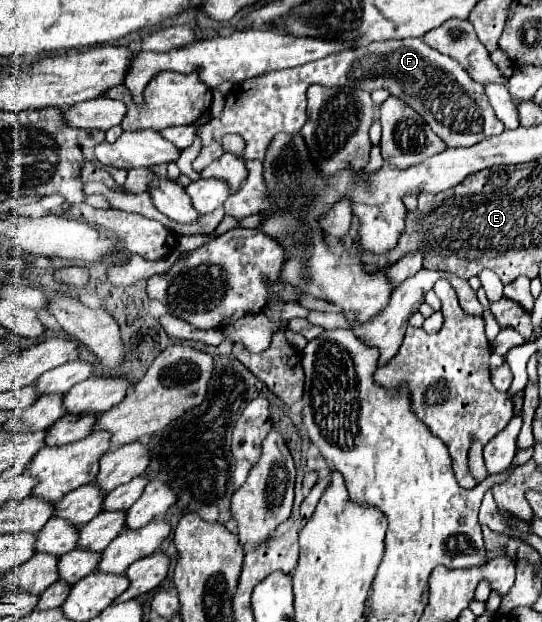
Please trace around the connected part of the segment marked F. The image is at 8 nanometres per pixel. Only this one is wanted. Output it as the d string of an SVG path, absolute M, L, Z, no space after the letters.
M421 38L373 42L355 50L341 50L341 54L331 54L329 58L321 58L305 66L275 70L233 86L225 96L225 108L221 116L211 118L199 128L201 152L193 160L193 170L201 172L207 164L225 154L225 134L239 134L245 140L241 154L243 160L263 162L265 150L269 148L269 142L273 142L275 134L301 132L303 124L307 122L305 92L311 84L321 84L325 88L351 86L369 92L387 88L393 96L405 100L413 110L417 110L447 146L473 146L483 138L501 134L505 130L503 122L493 114L489 98L485 98L483 86L469 78L467 70L461 68L459 62L429 48Z

